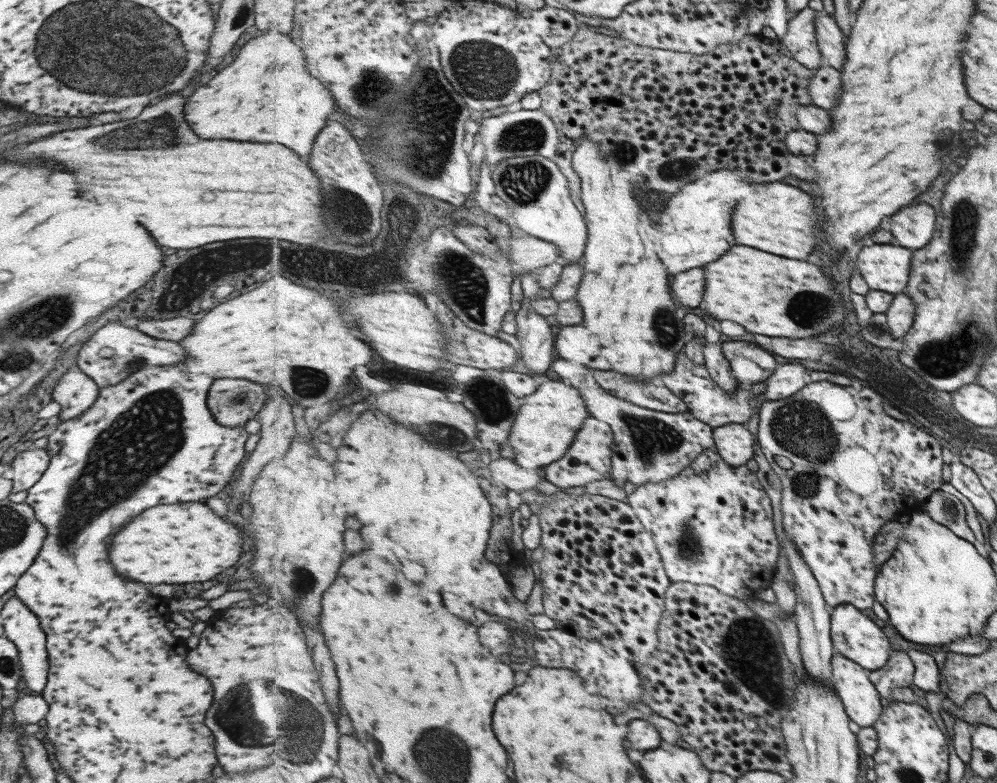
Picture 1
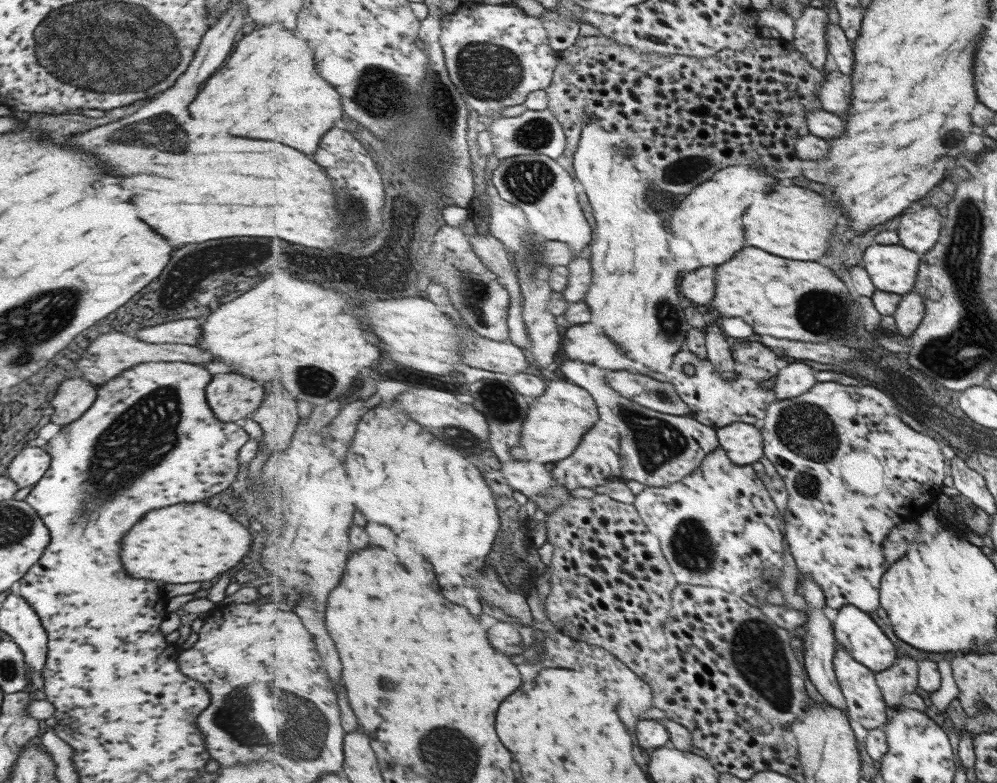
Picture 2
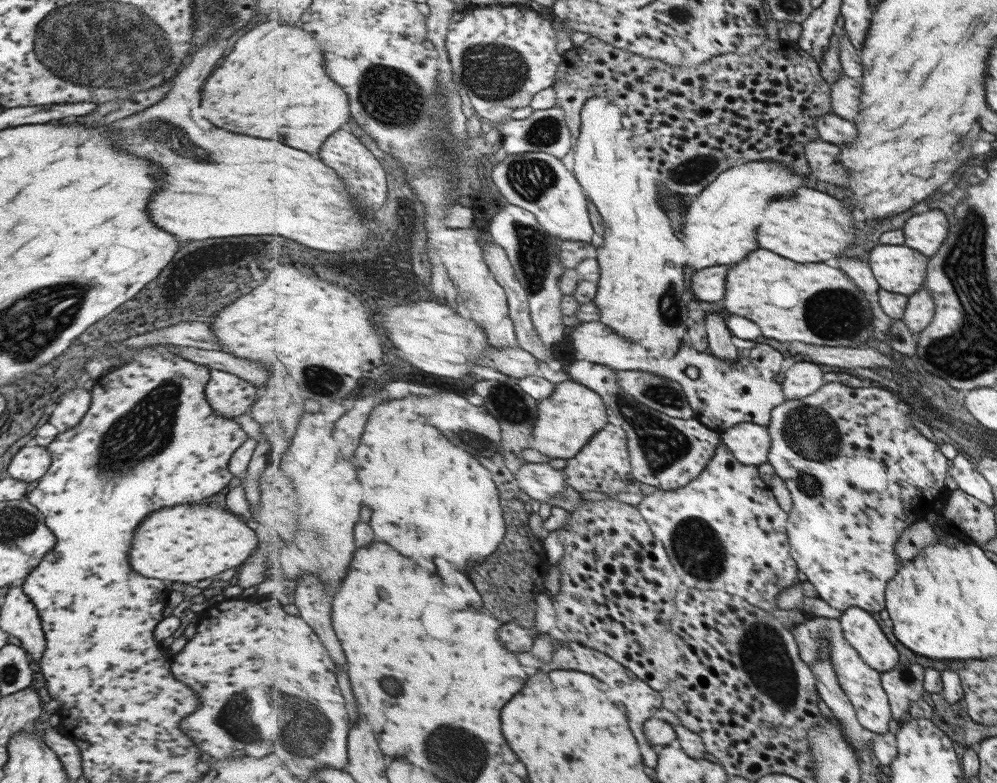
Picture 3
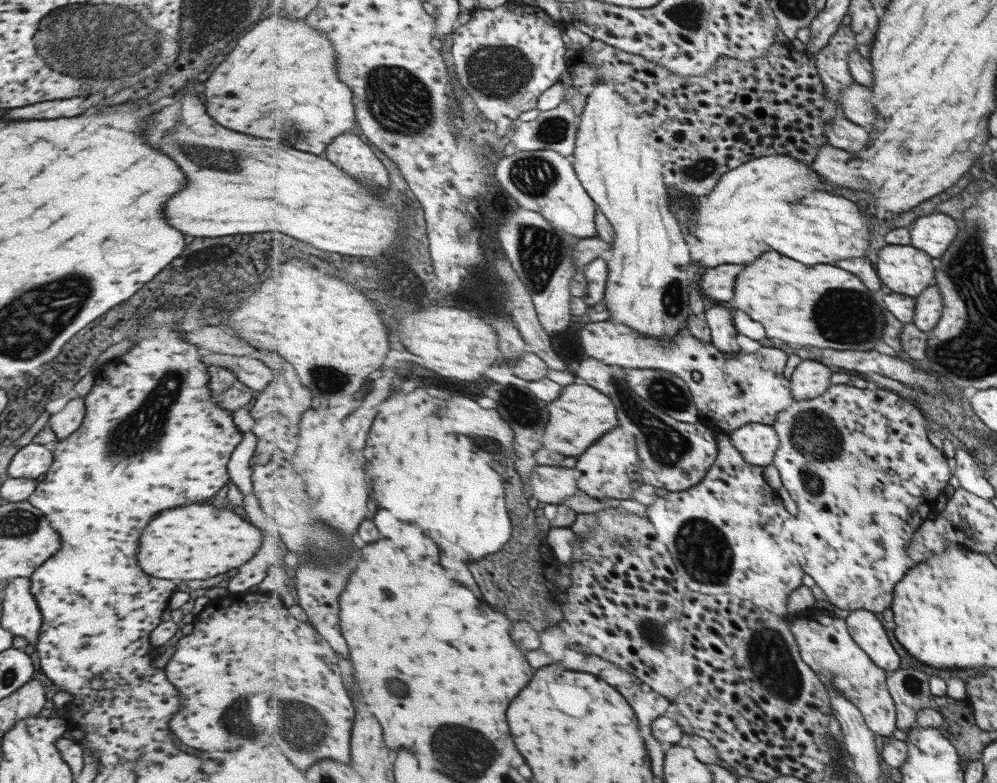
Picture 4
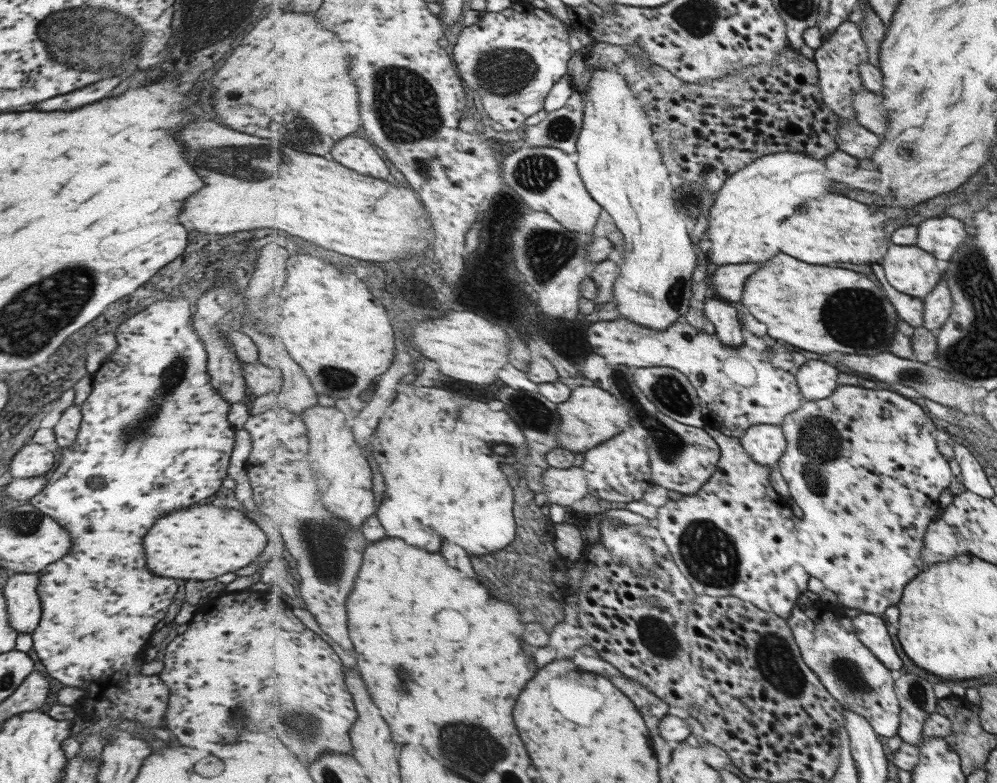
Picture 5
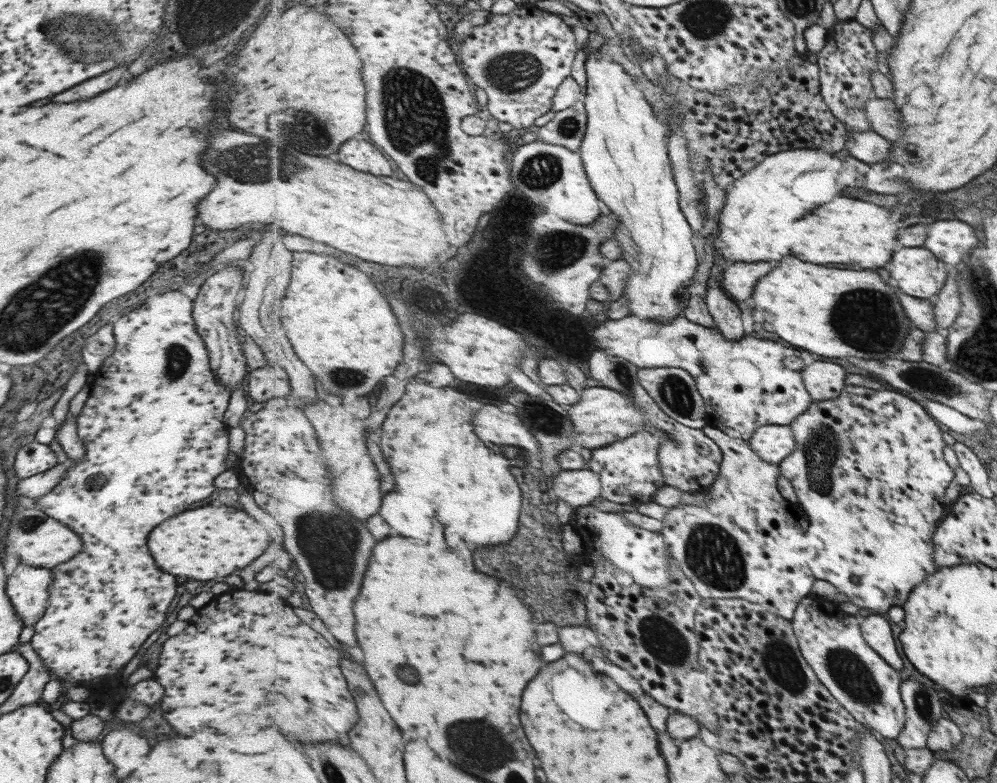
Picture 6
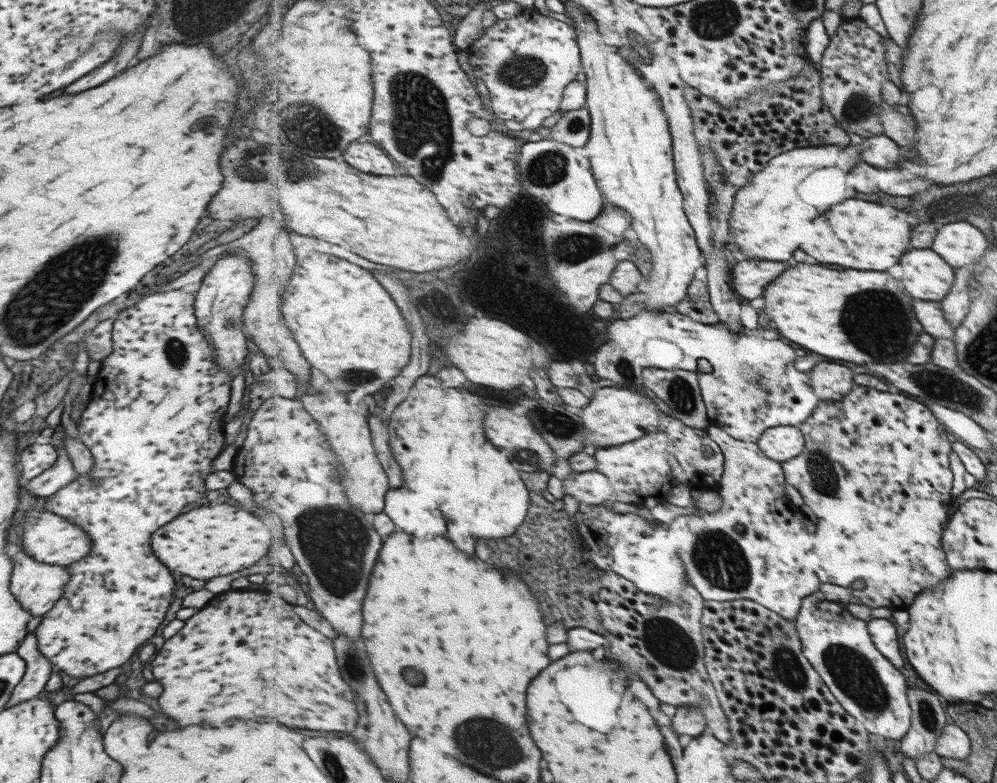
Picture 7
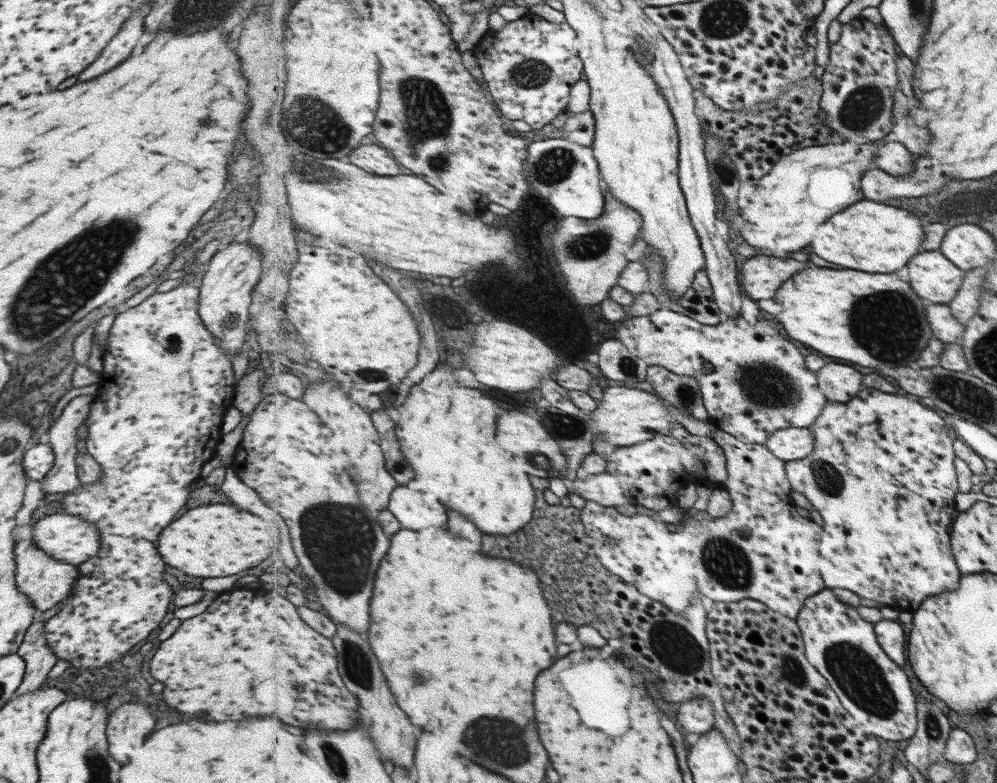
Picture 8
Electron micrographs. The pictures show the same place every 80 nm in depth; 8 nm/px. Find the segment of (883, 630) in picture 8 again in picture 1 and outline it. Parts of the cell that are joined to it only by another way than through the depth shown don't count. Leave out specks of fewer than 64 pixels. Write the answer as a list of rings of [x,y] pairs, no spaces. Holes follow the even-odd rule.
[[[845,603],[833,608],[831,638],[833,639],[836,654],[845,655],[854,660],[863,668],[875,671],[882,669],[891,658],[891,642],[885,636],[885,632],[871,620],[867,618],[859,607]]]

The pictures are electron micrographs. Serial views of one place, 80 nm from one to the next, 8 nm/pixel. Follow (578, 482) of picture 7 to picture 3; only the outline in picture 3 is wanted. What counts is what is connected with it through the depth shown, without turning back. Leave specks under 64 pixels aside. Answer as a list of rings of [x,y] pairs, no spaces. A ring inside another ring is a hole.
[[[528,462],[518,471],[510,473],[509,477],[517,482],[519,489],[538,501],[555,498],[568,485],[562,469],[555,469],[548,463]]]

